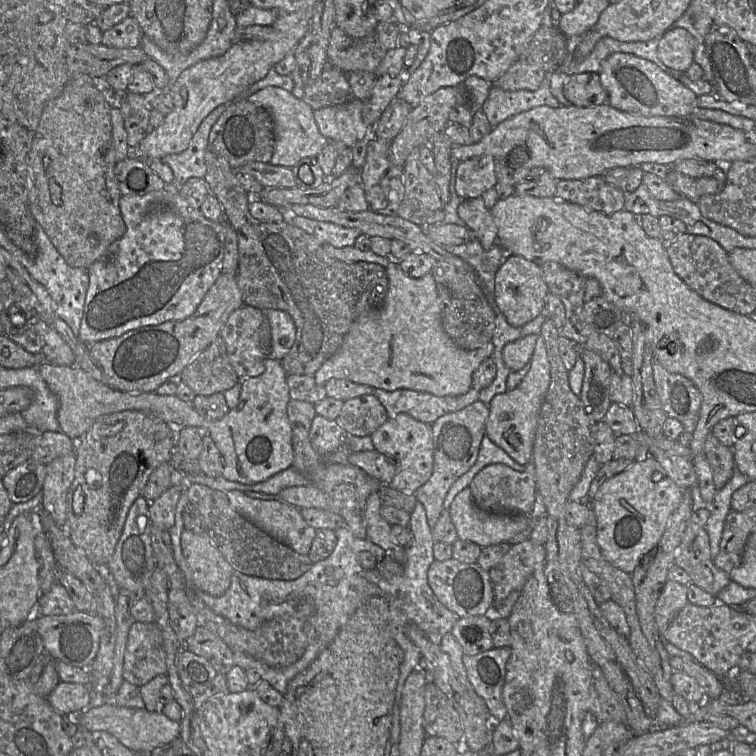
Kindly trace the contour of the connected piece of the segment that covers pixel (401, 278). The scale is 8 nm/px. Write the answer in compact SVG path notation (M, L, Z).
M391 260L385 268L389 287L383 305L366 310L356 319L337 352L314 374L316 385L323 386L328 380L335 378L390 391L410 389L435 396L459 396L467 393L472 387L472 375L475 370L485 359L491 358L493 344L488 343L476 350L458 347L443 328L442 302L432 274L412 278L402 271L395 260Z

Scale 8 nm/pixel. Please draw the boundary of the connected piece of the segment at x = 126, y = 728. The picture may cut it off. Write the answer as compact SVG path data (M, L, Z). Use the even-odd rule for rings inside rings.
M106 702L102 706L88 707L86 710L80 712L78 715L67 715L75 716L75 722L85 729L95 733L100 731L105 731L117 738L124 746L132 751L147 751L152 750L156 747L162 746L174 739L179 737L181 725L180 721L174 721L168 718L161 711L148 711L145 708L129 708L118 706L113 702Z

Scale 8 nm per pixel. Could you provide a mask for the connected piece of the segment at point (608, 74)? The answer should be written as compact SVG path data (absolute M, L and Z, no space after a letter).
M617 52L608 56L602 62L599 77L607 92L608 104L623 112L645 117L684 117L693 114L698 109L698 96L695 93L684 86L676 77L664 72L657 64L633 54Z

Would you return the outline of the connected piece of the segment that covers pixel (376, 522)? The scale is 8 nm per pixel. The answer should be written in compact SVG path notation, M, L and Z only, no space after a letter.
M372 493L366 501L365 508L361 511L367 529L367 538L404 566L406 564L405 548L394 541L391 534L392 525L382 517L381 506L378 493Z

